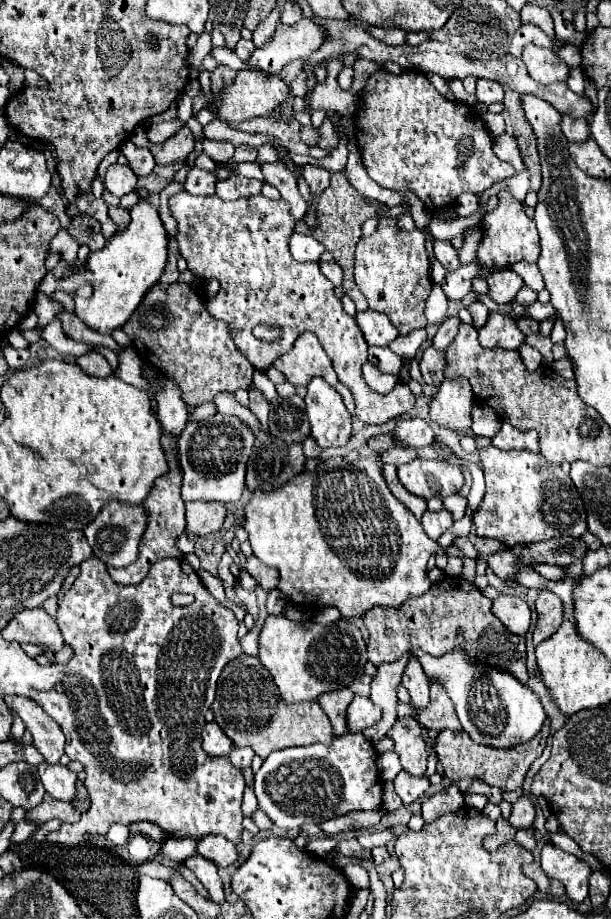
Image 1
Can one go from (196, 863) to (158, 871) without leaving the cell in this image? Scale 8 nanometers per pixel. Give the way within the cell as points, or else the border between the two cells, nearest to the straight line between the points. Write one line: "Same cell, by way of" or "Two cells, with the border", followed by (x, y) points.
Two cells, with the border (183, 864), (183, 866), (188, 867), (188, 869), (192, 871), (192, 873), (204, 884), (204, 887), (206, 887), (206, 889), (208, 890), (209, 896)

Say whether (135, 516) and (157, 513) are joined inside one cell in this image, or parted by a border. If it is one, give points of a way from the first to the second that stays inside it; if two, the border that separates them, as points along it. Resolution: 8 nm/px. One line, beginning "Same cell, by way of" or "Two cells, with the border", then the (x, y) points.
Two cells, with the border (107, 566), (115, 568), (129, 567), (137, 559), (140, 541), (144, 536), (145, 528), (148, 526), (148, 511), (145, 510), (143, 504)

